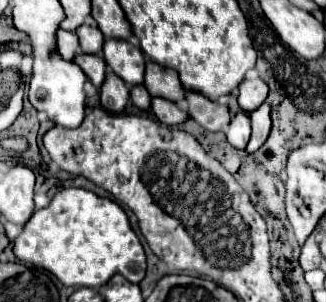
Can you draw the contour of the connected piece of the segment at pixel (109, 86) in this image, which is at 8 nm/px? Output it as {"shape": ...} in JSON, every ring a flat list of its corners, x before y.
{"shape":[[107,71,107,79,103,81,103,87,99,91,101,91,101,105,107,111,121,113,125,109,129,101,129,89,123,83,123,79,119,79,115,73]]}

